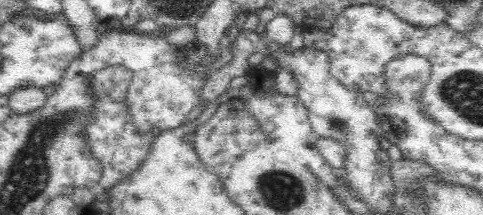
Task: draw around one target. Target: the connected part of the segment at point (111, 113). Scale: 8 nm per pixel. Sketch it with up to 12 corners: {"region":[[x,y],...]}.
{"region":[[121,64],[93,79],[95,114],[85,138],[102,160],[105,189],[145,159],[124,109],[133,72]]}

